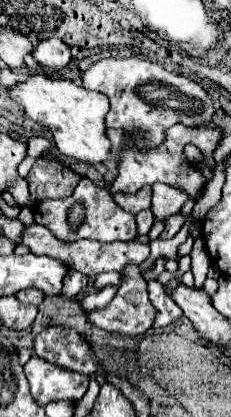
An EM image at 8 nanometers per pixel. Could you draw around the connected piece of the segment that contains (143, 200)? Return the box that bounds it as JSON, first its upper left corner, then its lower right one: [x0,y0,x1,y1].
[114,186,152,214]

